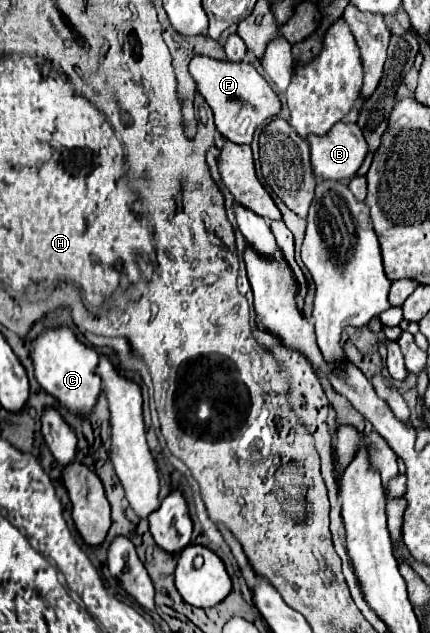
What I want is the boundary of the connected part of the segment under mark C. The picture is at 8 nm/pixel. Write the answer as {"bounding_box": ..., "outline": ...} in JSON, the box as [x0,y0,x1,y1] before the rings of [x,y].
{"bounding_box":[33,328,101,416],"outline":[[[69,328],[43,330],[33,342],[33,366],[35,378],[41,388],[59,400],[61,406],[71,410],[75,416],[89,416],[101,394],[101,376],[97,376],[99,354],[89,350],[77,340]]]}

